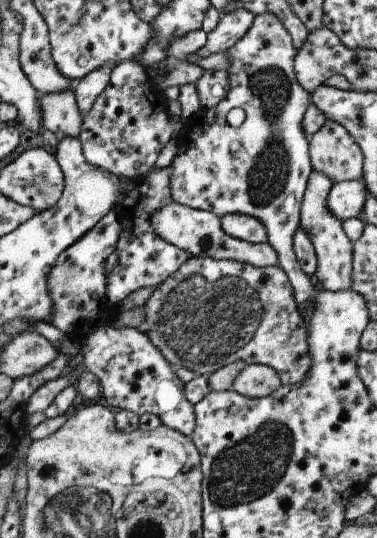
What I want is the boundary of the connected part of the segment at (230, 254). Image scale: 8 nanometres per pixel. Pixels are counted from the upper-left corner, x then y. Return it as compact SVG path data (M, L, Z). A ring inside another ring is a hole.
M169 201L167 205L159 207L151 219L149 219L153 231L157 237L167 241L169 245L174 245L177 249L185 251L190 257L208 257L216 260L235 260L241 263L248 263L255 267L275 266L277 263L275 251L265 242L262 244L250 244L243 240L229 237L221 231L219 217L214 213L205 210L196 210L177 202Z

